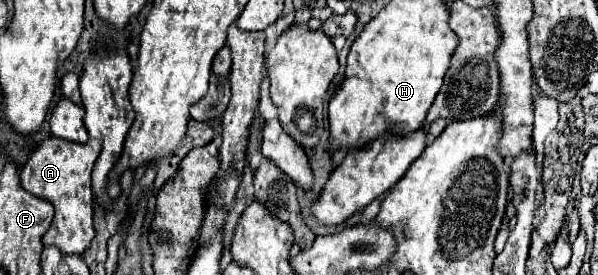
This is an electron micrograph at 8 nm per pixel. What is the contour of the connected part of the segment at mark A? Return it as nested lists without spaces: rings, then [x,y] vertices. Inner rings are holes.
[[[50,136],[34,150],[26,166],[22,168],[20,172],[22,188],[38,198],[52,202],[56,210],[54,222],[42,240],[46,248],[56,246],[62,254],[76,254],[76,256],[80,256],[90,248],[90,242],[96,232],[92,224],[94,200],[90,200],[92,198],[90,176],[98,156],[100,156],[98,140],[88,140],[86,144],[74,144],[74,142]]]

